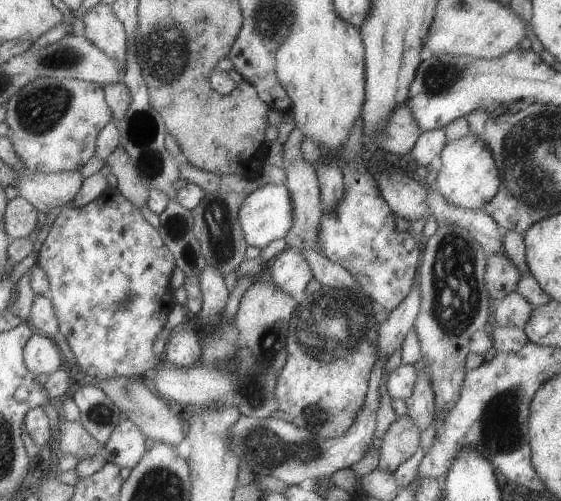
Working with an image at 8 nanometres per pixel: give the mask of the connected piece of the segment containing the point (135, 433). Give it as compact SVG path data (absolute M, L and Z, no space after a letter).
M122 417L103 444L104 458L117 467L131 469L146 452L144 440L141 430L130 419Z

